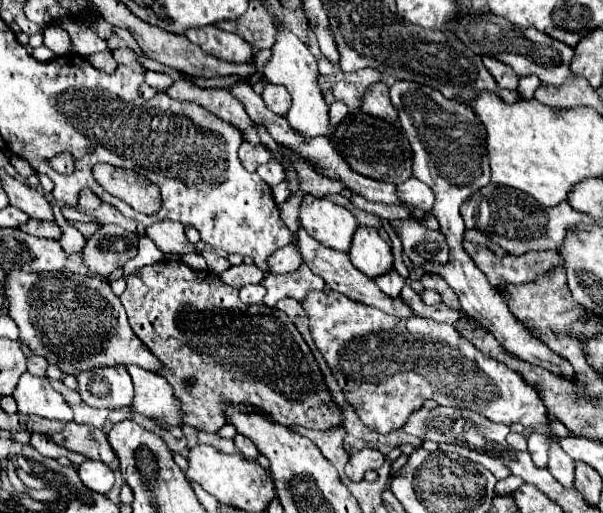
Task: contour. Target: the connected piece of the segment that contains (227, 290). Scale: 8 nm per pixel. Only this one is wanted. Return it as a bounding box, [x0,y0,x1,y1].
[120,259,342,433]

